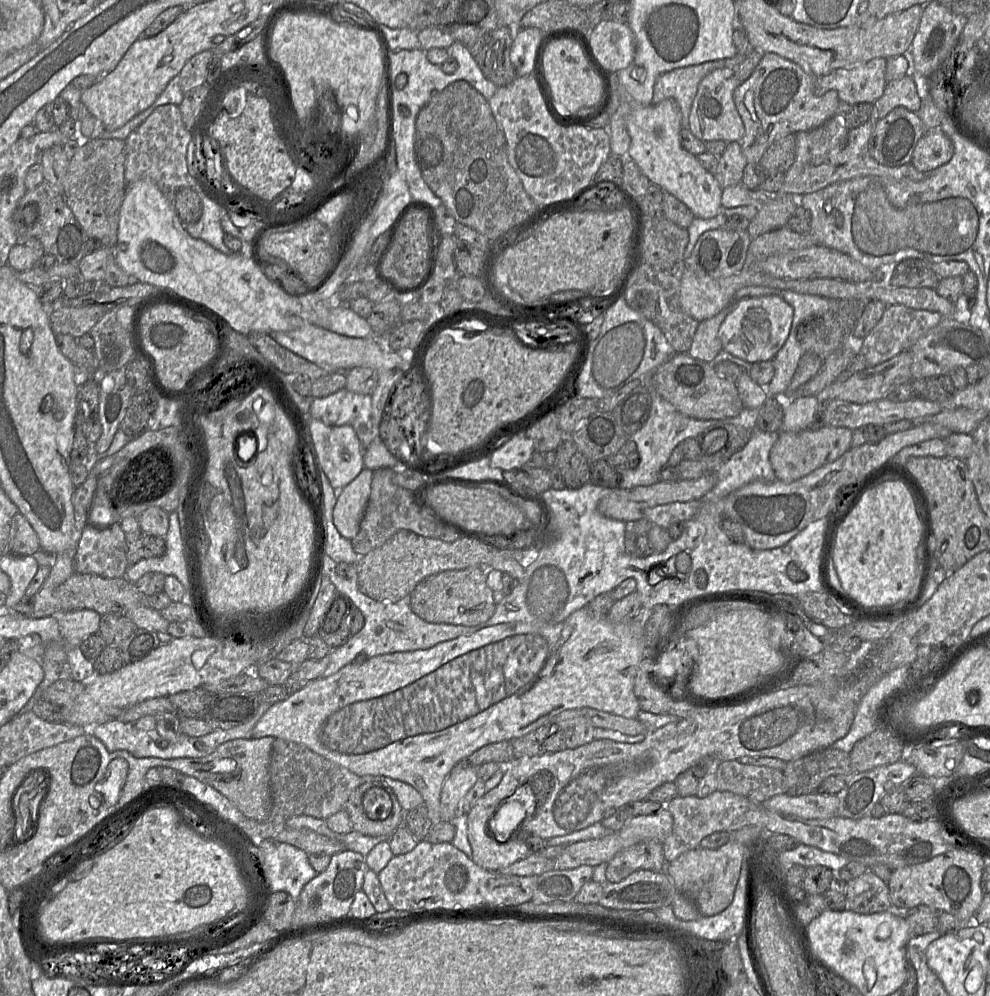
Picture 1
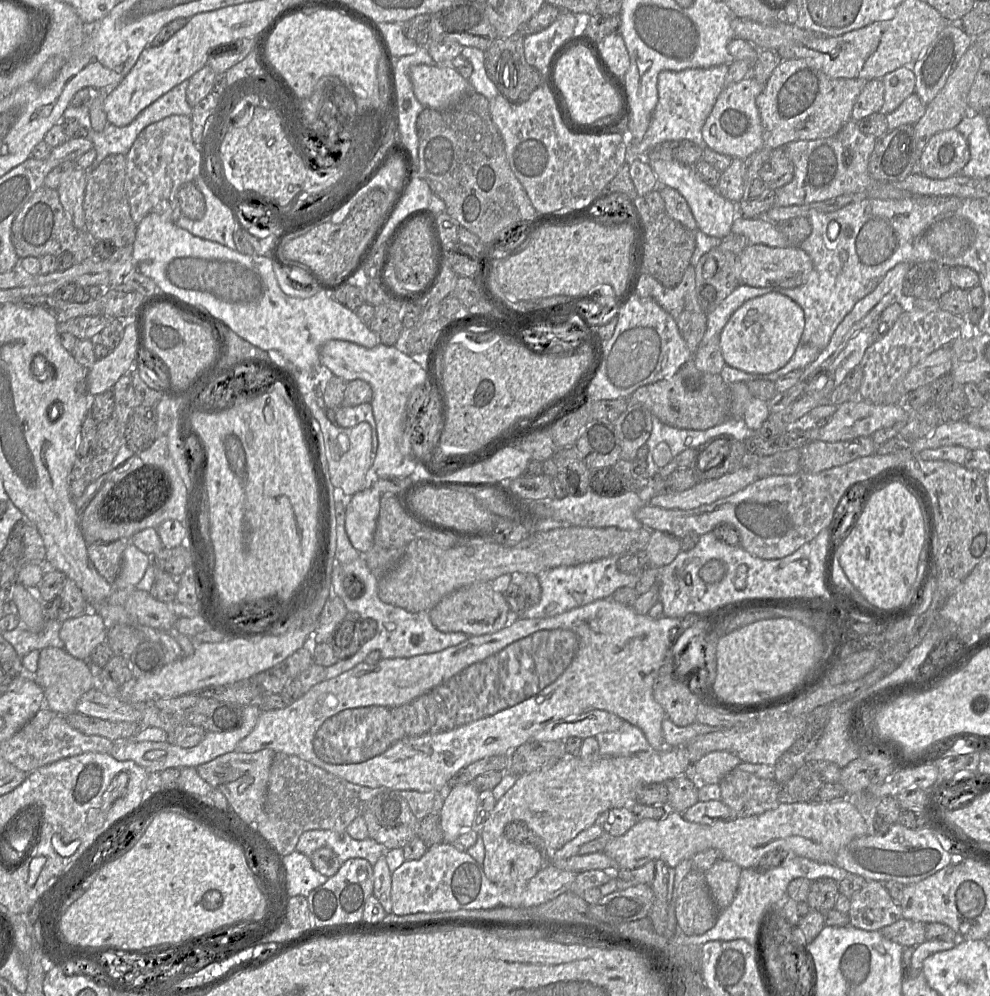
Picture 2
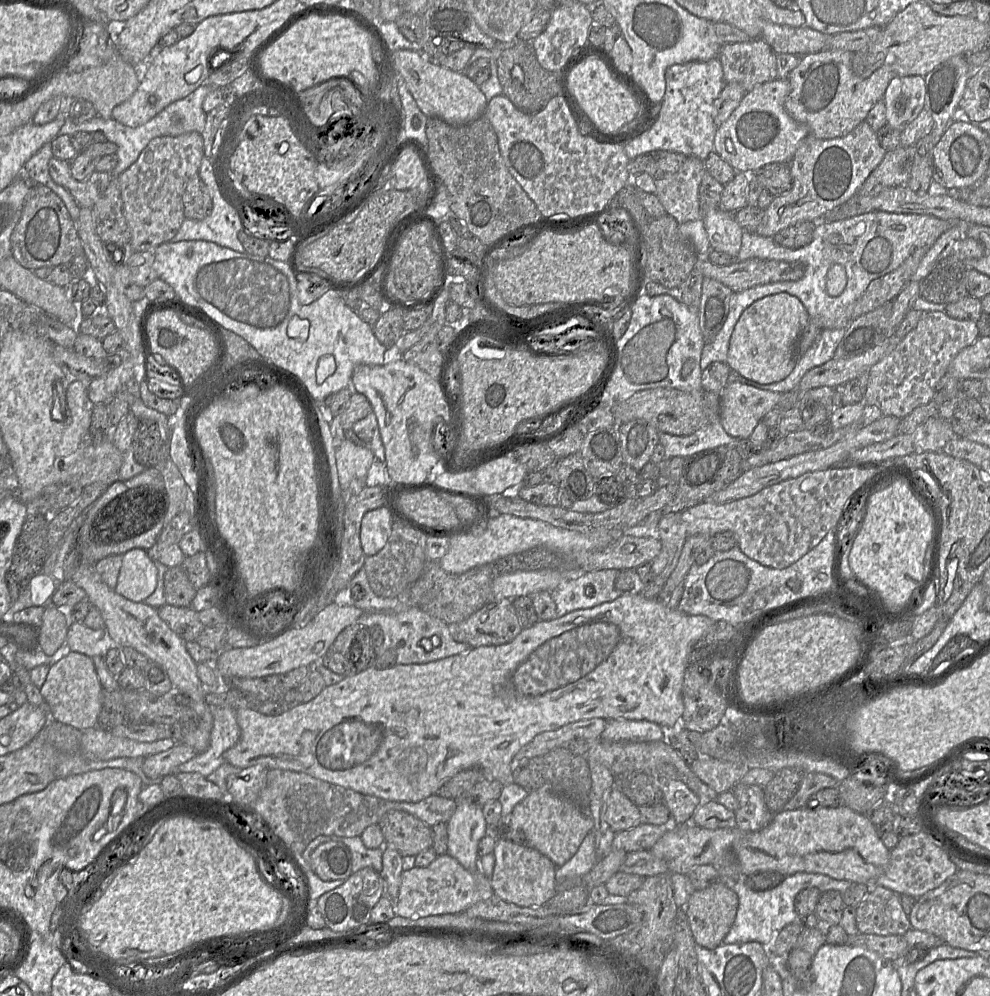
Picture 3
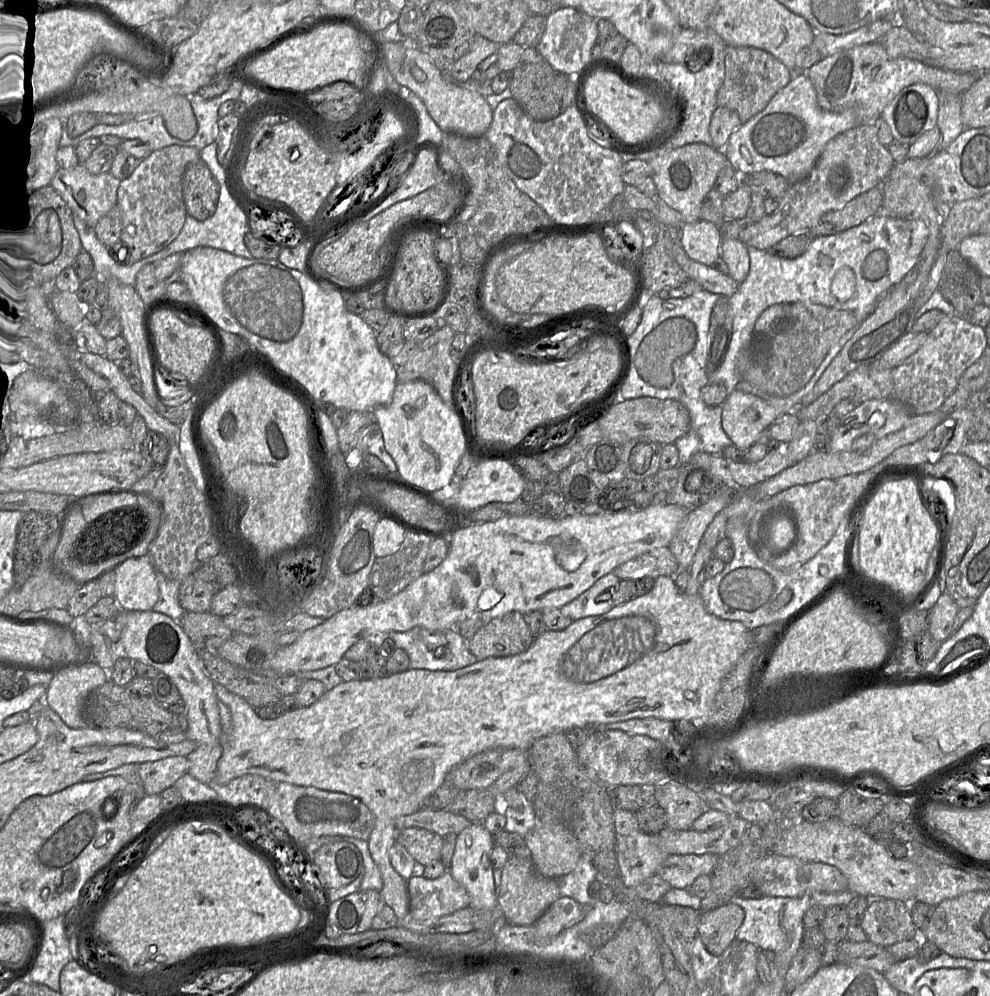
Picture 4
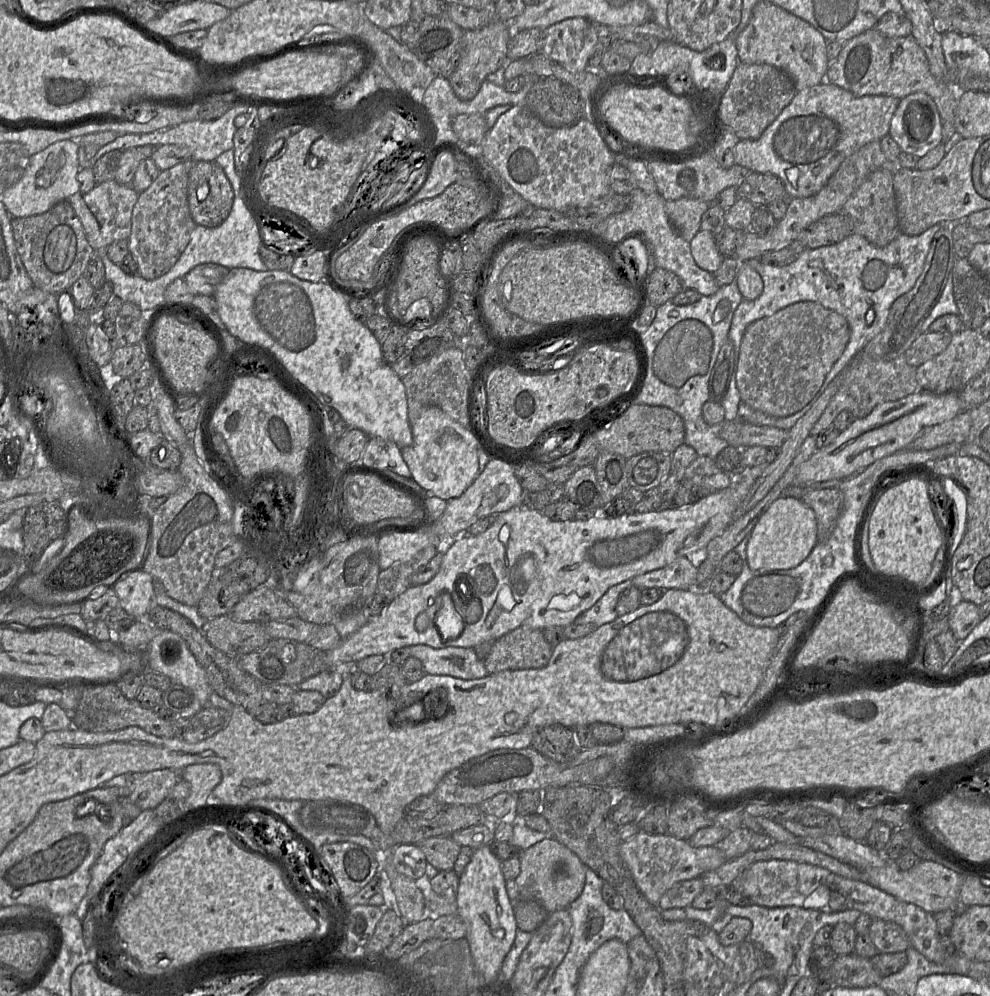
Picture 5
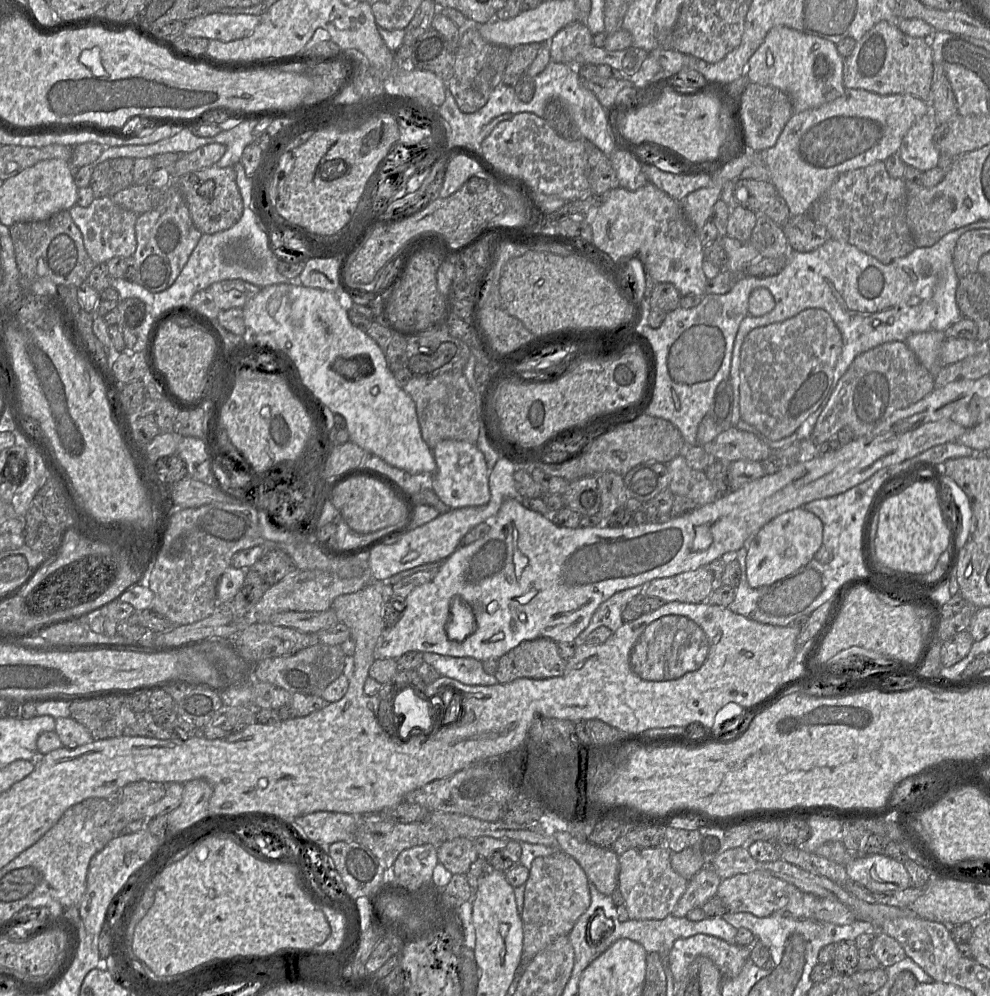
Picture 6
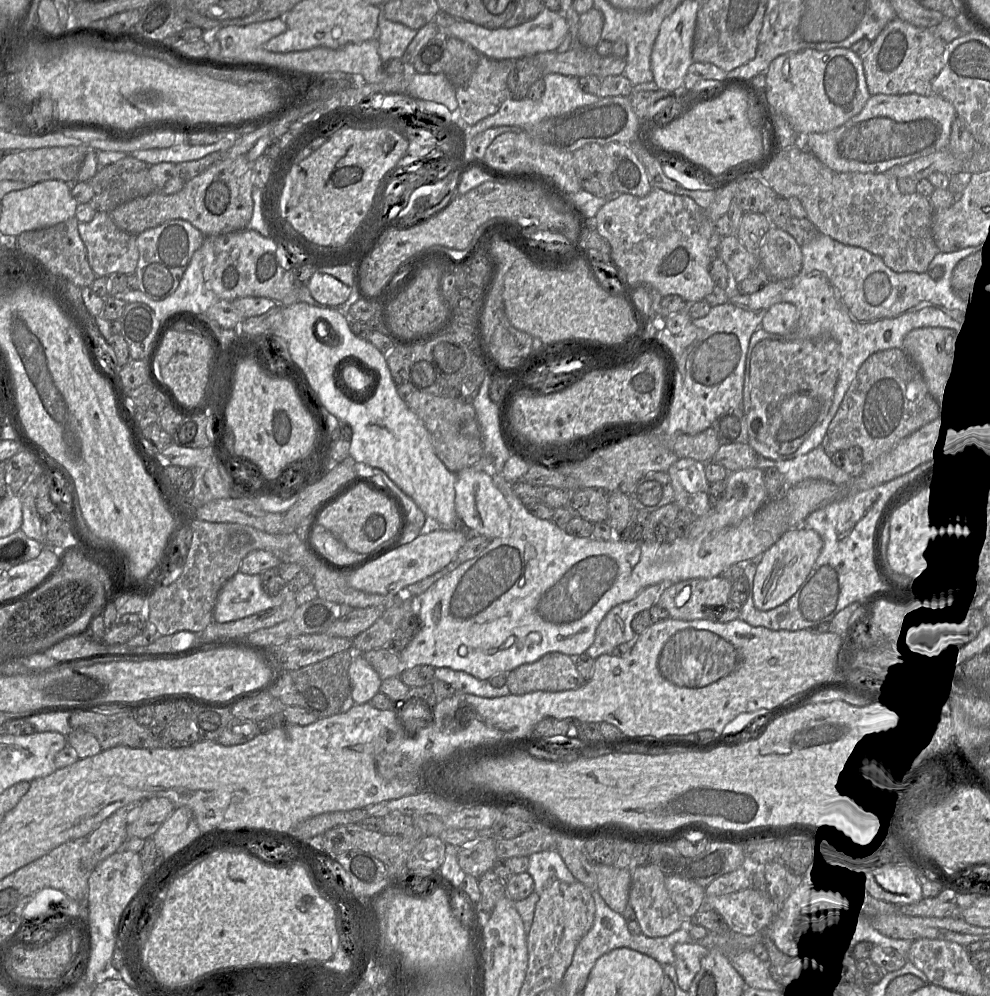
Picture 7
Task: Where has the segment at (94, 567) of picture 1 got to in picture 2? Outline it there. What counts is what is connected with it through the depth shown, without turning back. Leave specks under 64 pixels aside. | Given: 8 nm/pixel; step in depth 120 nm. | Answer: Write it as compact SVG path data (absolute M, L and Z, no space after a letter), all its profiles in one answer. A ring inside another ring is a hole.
M118 539L105 544L87 544L90 561L109 583L114 583L118 578L122 557L129 543L127 539Z

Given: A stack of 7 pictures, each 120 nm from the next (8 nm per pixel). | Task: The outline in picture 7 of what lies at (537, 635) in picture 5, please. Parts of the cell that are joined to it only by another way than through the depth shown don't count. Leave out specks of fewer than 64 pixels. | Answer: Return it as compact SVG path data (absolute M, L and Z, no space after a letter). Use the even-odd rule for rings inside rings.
M560 652L547 653L535 662L516 667L508 673L506 681L514 695L575 690L584 683L570 656Z

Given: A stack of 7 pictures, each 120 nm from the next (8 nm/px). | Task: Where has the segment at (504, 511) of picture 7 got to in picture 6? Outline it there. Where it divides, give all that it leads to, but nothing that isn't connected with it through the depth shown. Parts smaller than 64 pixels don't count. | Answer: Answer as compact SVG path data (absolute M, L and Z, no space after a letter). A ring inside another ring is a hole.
M443 440L433 449L436 471L431 488L450 509L482 506L490 500L489 475L484 454L476 443L462 440Z

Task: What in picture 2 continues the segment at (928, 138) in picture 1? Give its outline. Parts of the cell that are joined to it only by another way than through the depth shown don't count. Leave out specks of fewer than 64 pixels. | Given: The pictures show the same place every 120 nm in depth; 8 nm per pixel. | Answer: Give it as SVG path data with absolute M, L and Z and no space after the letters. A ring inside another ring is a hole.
M956 129L932 136L919 162L919 173L931 179L945 179L961 172L970 159L966 139Z

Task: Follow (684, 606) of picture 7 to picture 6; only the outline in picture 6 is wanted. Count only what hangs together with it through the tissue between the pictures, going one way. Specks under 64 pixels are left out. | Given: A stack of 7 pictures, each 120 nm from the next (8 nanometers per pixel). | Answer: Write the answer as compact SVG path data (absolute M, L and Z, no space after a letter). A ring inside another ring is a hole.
M707 568L683 572L667 578L656 578L643 585L642 595L657 597L664 603L701 603L707 601L712 592L722 585Z

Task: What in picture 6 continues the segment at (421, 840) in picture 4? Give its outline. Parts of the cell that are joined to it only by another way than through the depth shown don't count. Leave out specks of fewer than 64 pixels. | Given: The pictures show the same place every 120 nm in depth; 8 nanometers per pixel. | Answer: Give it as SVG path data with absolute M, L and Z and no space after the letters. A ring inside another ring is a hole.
M448 839L437 846L437 857L452 874L466 874L470 865L479 857L471 839Z

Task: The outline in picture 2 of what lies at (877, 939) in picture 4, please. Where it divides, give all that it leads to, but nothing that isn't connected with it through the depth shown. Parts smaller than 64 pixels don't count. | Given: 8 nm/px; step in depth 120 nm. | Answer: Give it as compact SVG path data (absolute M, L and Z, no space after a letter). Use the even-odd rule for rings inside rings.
M879 881L866 885L850 898L850 925L865 931L879 931L903 918L897 905Z

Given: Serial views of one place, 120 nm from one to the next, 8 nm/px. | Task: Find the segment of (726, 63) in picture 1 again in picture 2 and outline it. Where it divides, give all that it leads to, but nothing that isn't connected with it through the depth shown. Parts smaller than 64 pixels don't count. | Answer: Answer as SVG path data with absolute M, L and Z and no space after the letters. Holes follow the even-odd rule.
M728 65L710 68L691 68L681 71L663 70L658 74L658 102L649 127L640 142L628 144L630 158L644 158L655 146L674 140L688 140L704 149L702 128L710 115L717 97L725 88Z

